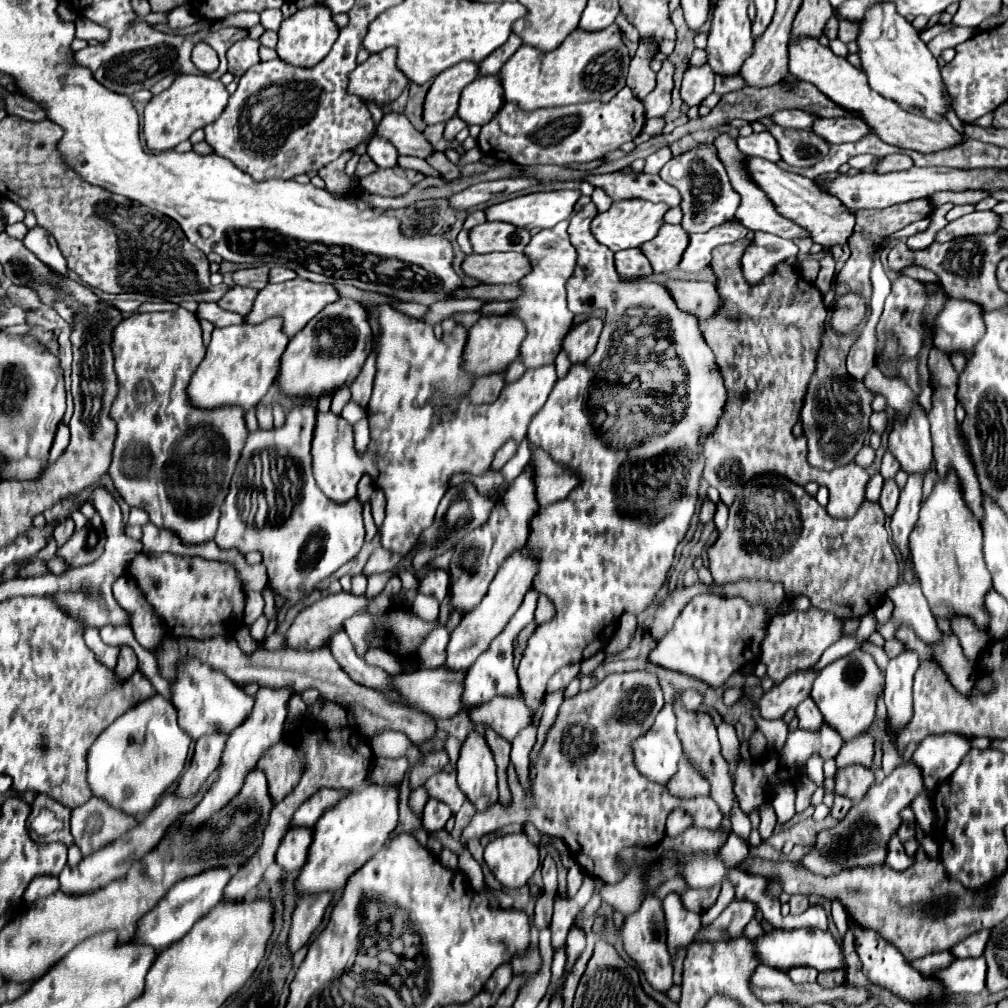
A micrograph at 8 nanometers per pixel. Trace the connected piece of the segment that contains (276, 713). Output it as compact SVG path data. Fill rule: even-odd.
M260 688L256 692L256 704L250 712L250 716L236 728L230 732L226 750L222 754L222 762L220 762L220 778L218 782L210 788L210 792L204 796L204 800L194 808L196 812L188 814L182 828L188 832L188 826L198 826L202 820L210 818L212 814L216 814L220 808L224 808L228 804L228 800L232 800L238 790L244 784L246 772L252 770L252 766L256 766L256 762L260 760L262 752L268 750L272 744L282 740L282 728L284 728L284 720L288 716L288 700L294 696L294 690L290 688Z

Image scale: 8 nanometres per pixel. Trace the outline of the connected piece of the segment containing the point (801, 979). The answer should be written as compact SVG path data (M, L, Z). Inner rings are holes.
M798 966L798 968L792 968L788 972L788 976L792 978L794 984L804 984L804 982L814 982L818 972L814 968L808 968L808 966Z

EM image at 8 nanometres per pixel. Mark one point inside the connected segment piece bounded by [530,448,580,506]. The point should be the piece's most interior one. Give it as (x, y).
(554, 482)

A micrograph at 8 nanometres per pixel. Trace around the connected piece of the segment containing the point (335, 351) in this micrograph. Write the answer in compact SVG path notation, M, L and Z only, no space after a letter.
M340 298L328 304L316 318L312 318L302 332L298 332L280 364L278 388L286 396L312 396L318 398L326 392L334 392L342 386L350 386L360 374L368 354L372 350L372 330L368 324L366 308L348 298Z

